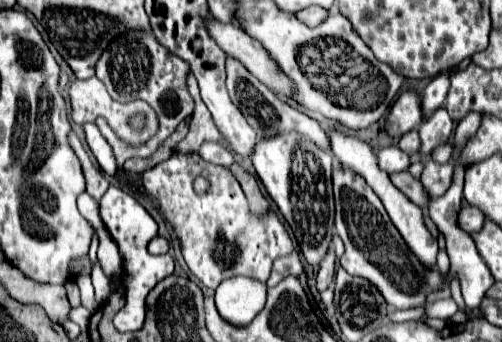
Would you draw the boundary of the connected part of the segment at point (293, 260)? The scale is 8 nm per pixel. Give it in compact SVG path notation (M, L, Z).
M293 250L291 254L281 256L273 262L273 270L271 270L271 276L267 280L267 286L279 284L289 274L297 276L299 280L307 280L307 274L305 274L305 268L303 268L303 262L301 262L301 256L297 250Z

